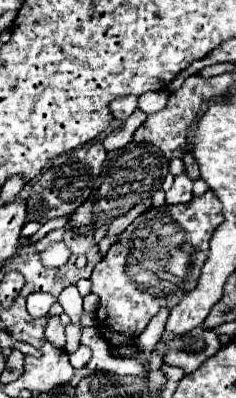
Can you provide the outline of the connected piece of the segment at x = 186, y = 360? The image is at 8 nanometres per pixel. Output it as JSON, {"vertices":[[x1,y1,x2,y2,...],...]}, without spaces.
{"vertices":[[203,325,183,333,181,337,167,337,167,347,163,351,163,363,185,369,187,373,195,371,203,361,219,351,219,339,213,331,207,331]]}

